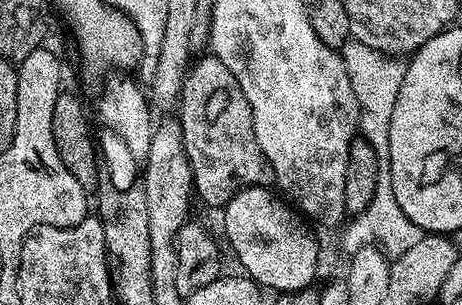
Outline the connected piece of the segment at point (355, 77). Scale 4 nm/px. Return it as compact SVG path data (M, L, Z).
M352 40L340 47L339 53L347 68L347 80L351 80L351 92L355 92L360 137L365 138L367 144L371 144L375 160L379 162L379 184L375 184L375 196L371 196L371 204L367 204L367 208L361 214L352 215L344 223L340 231L341 246L349 256L365 246L376 246L382 254L394 259L407 252L407 248L419 244L423 233L411 220L407 220L407 216L403 216L403 210L395 200L395 188L391 188L389 171L391 112L395 112L395 100L399 100L399 84L403 84L406 63L396 57L380 54L378 50L367 48L367 44Z

